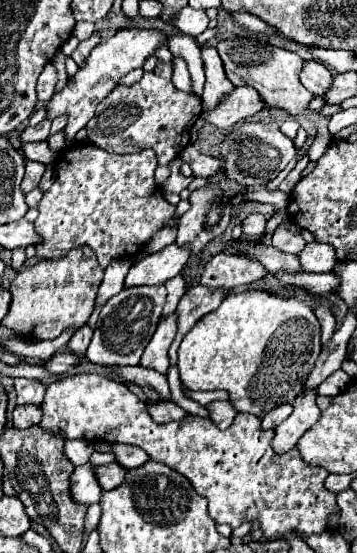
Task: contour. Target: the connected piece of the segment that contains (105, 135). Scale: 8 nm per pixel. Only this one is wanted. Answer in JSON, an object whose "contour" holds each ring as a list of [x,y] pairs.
{"contour":[[[158,62],[156,68],[152,72],[144,72],[136,84],[116,86],[110,96],[98,104],[94,118],[86,124],[86,132],[90,142],[102,150],[130,154],[152,148],[158,162],[168,164],[186,148],[192,124],[200,114],[200,98],[196,94],[182,92],[172,84],[172,62]]]}

